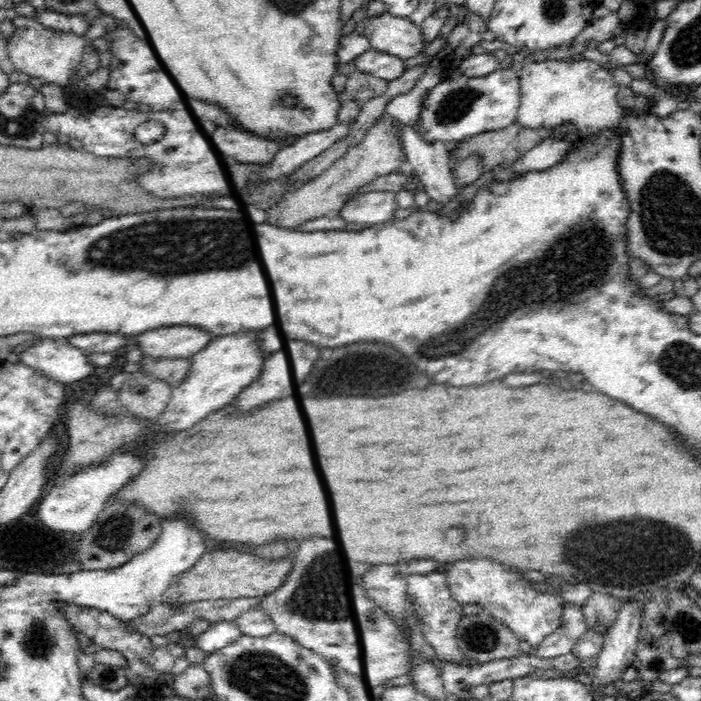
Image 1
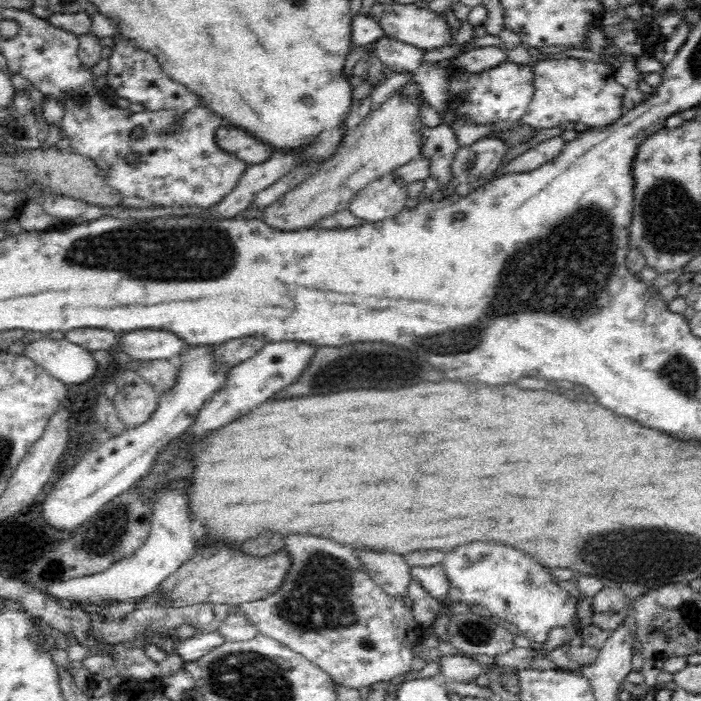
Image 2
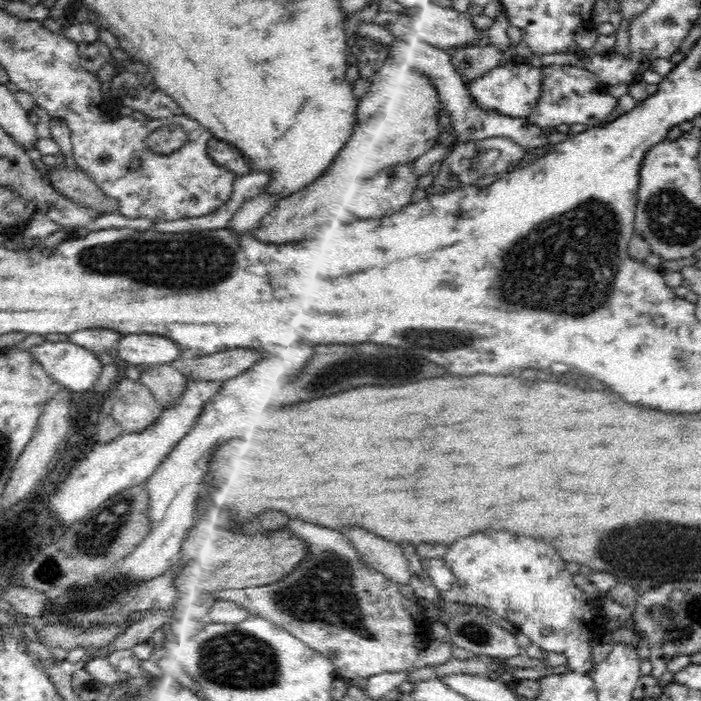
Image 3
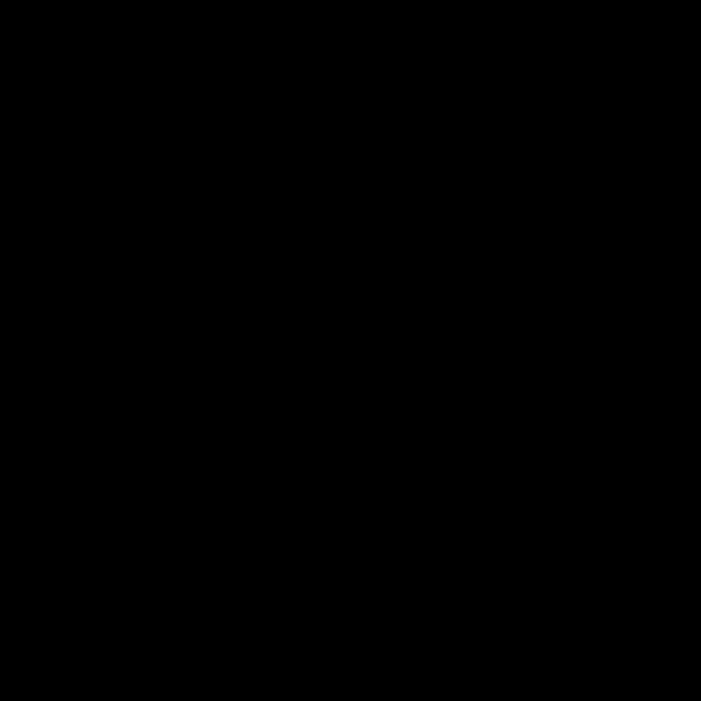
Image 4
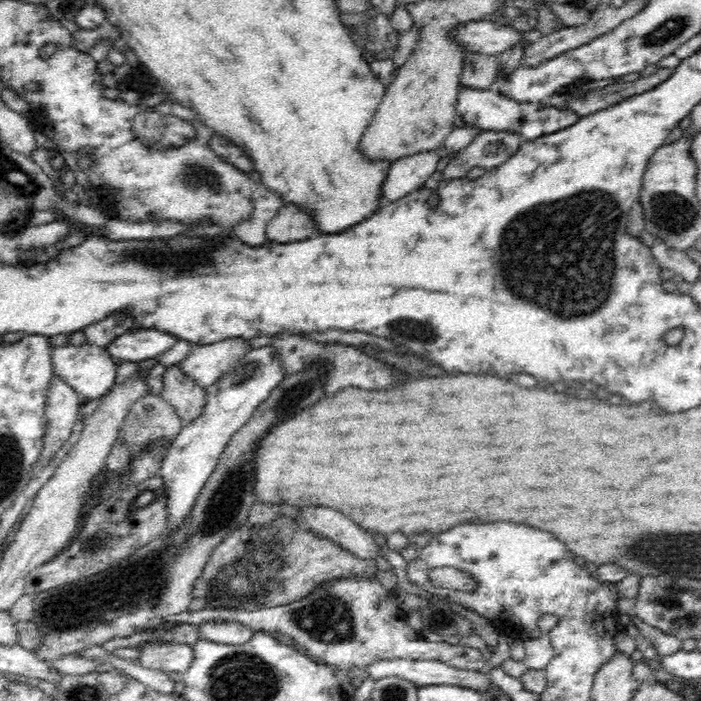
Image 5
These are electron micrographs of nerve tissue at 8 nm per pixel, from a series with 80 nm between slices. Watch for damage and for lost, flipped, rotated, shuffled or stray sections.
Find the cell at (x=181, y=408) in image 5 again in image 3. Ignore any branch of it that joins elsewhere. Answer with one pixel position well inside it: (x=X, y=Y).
(x=167, y=385)

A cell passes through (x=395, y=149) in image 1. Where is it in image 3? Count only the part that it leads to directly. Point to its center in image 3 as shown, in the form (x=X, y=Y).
(x=404, y=123)

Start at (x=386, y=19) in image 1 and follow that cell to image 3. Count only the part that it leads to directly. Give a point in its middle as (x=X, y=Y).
(x=443, y=28)

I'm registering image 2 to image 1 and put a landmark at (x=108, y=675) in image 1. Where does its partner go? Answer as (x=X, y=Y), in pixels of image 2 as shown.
(x=93, y=683)

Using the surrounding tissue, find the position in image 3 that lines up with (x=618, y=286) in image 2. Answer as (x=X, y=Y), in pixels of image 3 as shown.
(x=618, y=278)

